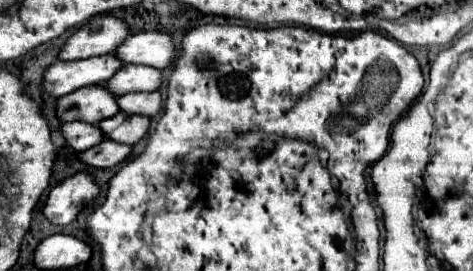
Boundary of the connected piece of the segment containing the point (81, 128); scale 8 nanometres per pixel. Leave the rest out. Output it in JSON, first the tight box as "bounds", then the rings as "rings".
{"bounds":[61,121,103,153],"rings":[[[71,121],[71,123],[63,123],[61,129],[67,137],[67,143],[79,153],[87,151],[103,141],[103,135],[99,135],[99,125],[95,125],[95,123]]]}

